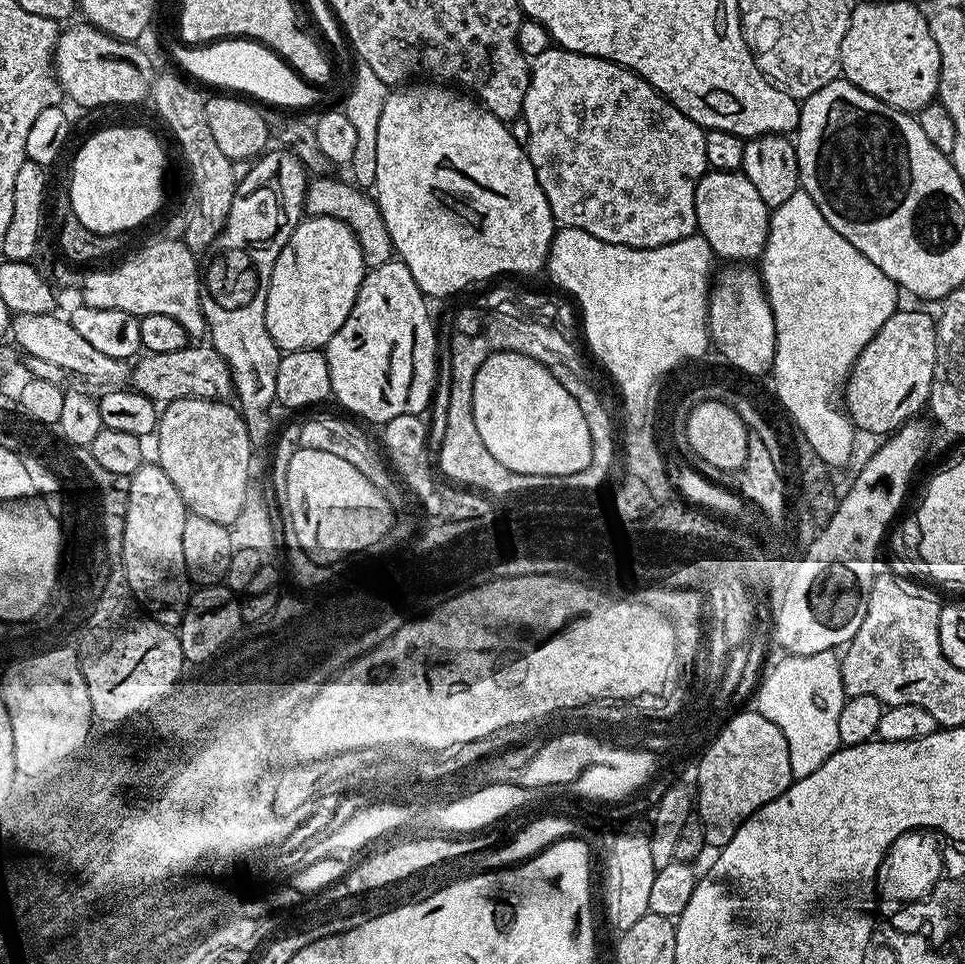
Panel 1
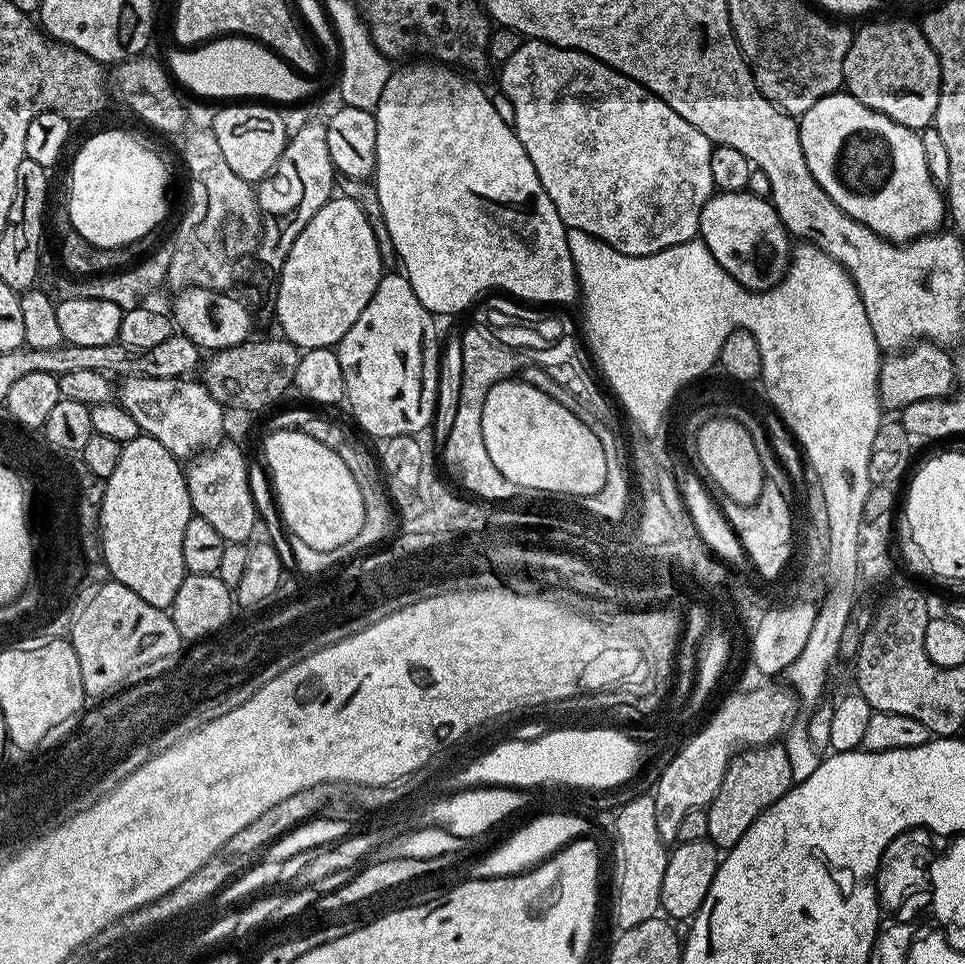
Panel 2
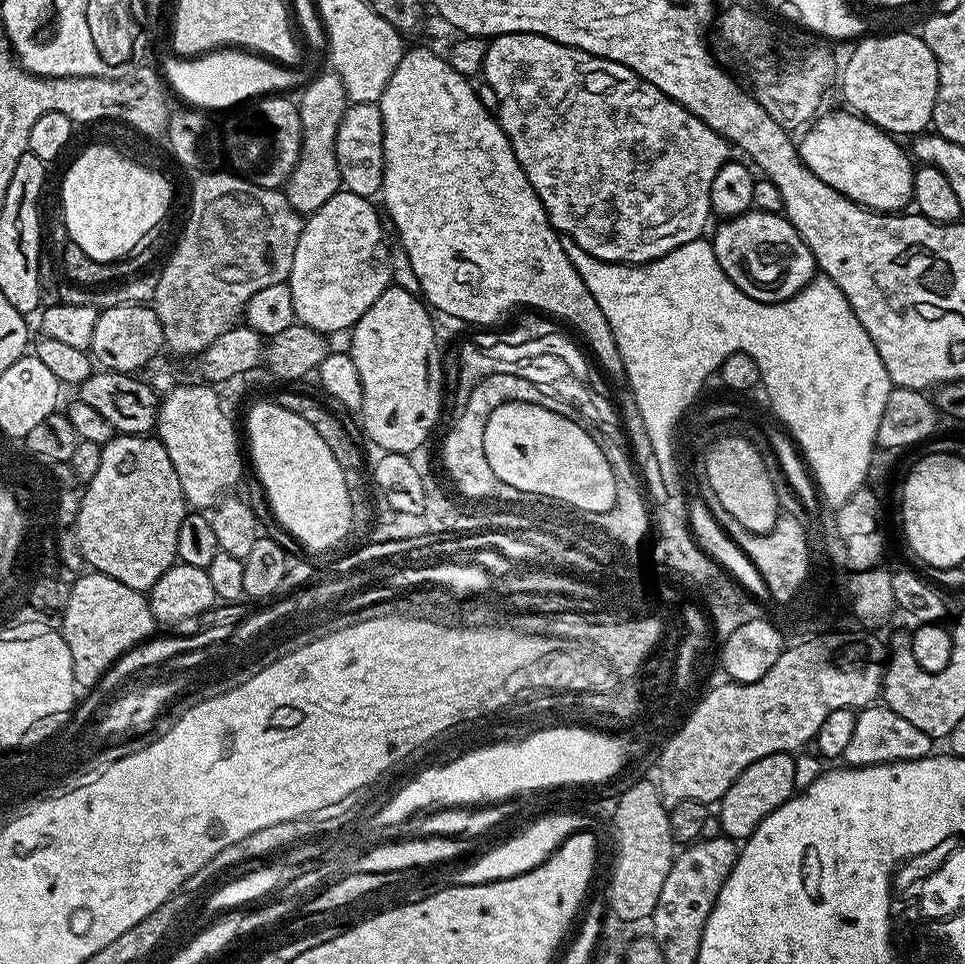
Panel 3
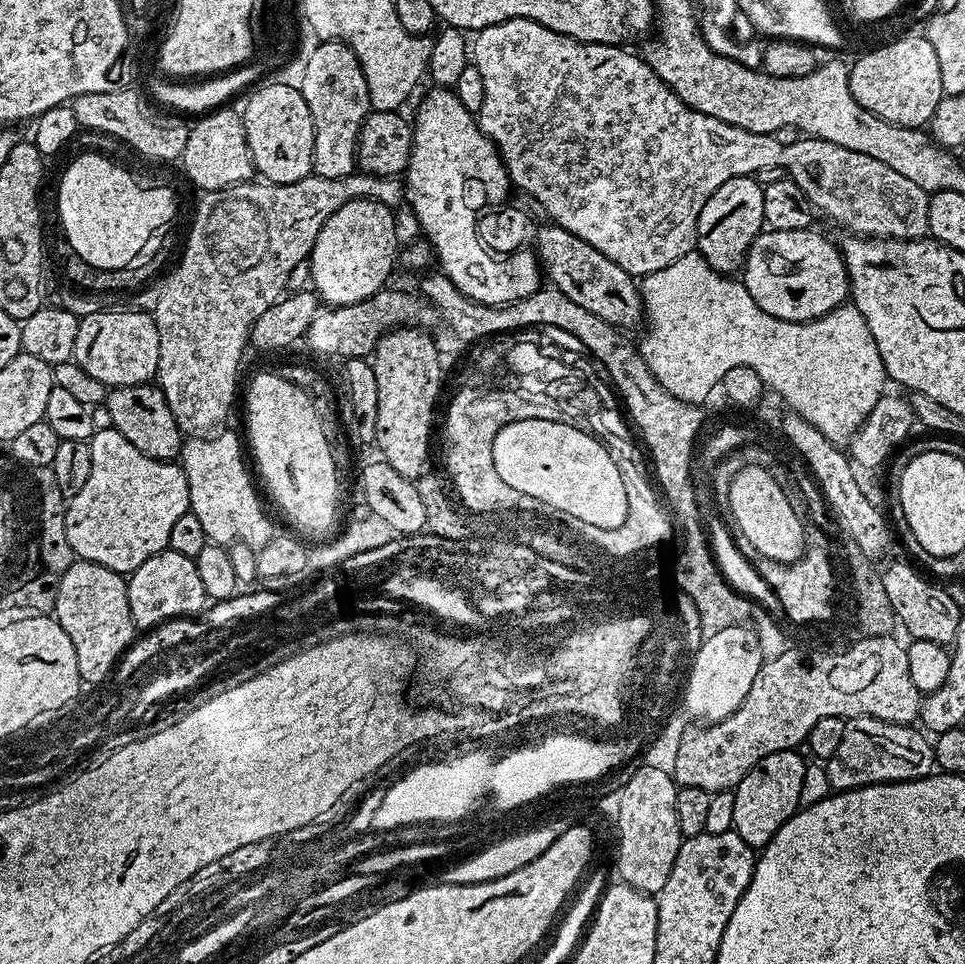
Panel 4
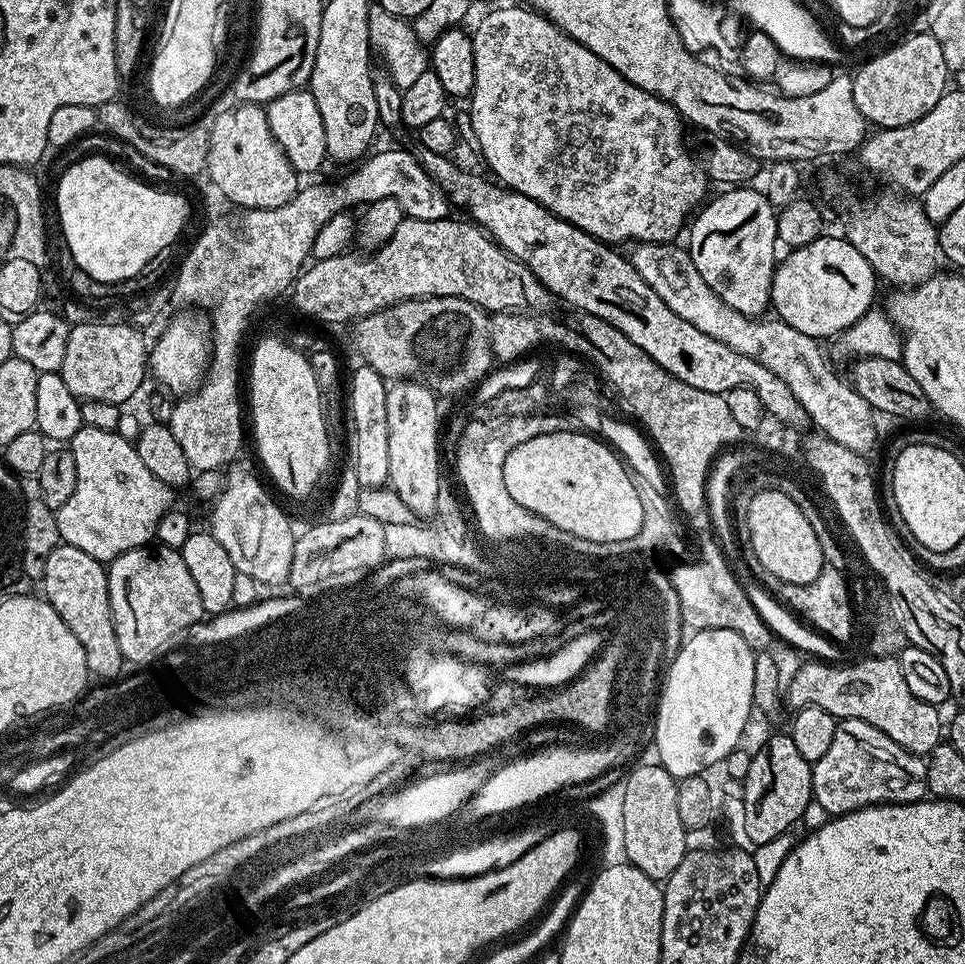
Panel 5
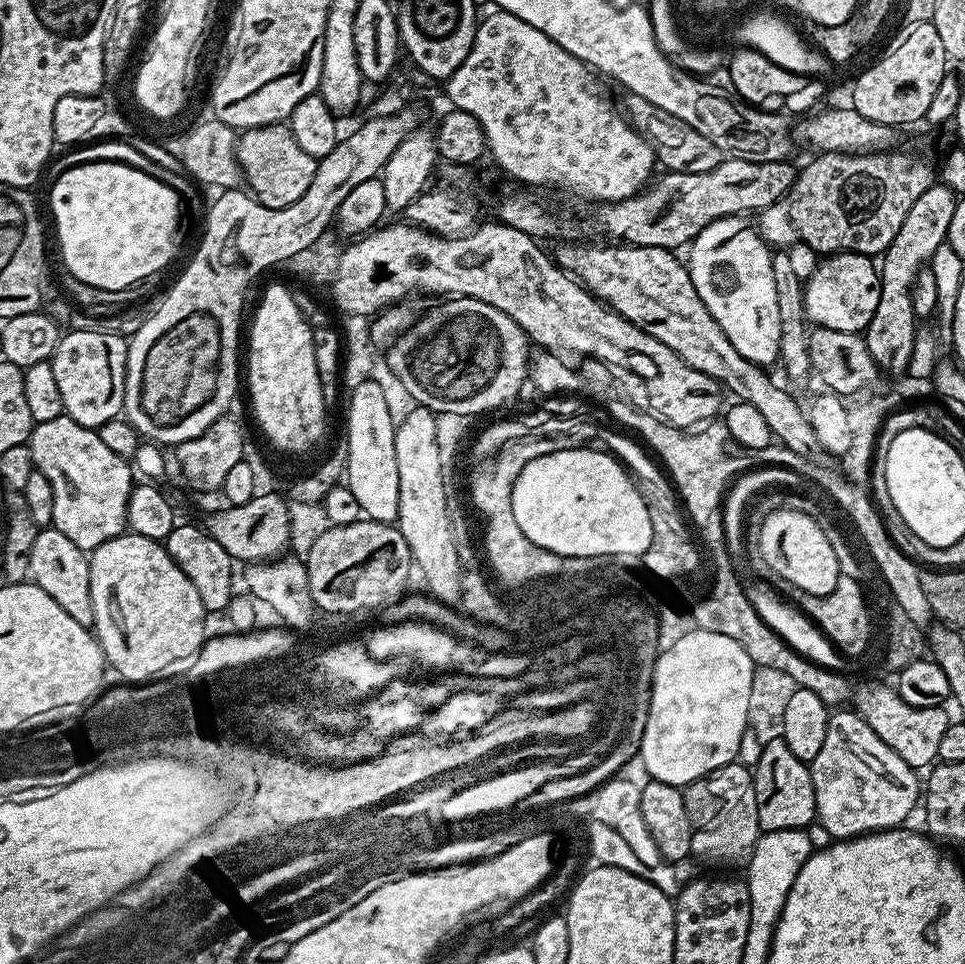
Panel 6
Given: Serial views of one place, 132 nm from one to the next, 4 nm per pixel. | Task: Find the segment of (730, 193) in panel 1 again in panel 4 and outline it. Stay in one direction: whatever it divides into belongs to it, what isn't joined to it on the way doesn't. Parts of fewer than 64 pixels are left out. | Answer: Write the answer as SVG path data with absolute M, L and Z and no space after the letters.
M764 230L748 247L742 282L766 314L783 320L817 320L849 299L850 281L841 249L816 231Z

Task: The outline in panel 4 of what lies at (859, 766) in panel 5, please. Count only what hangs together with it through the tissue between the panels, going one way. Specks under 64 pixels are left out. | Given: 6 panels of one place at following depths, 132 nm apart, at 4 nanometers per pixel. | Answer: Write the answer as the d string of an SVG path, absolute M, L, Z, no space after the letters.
M853 716L845 719L842 743L838 745L838 750L834 750L832 757L826 761L828 784L832 787L829 789L847 790L864 788L867 784L897 784L903 780L921 780L924 776L933 775L937 767L933 741L923 731L915 732L914 729L915 727L907 724L891 724L869 716Z

